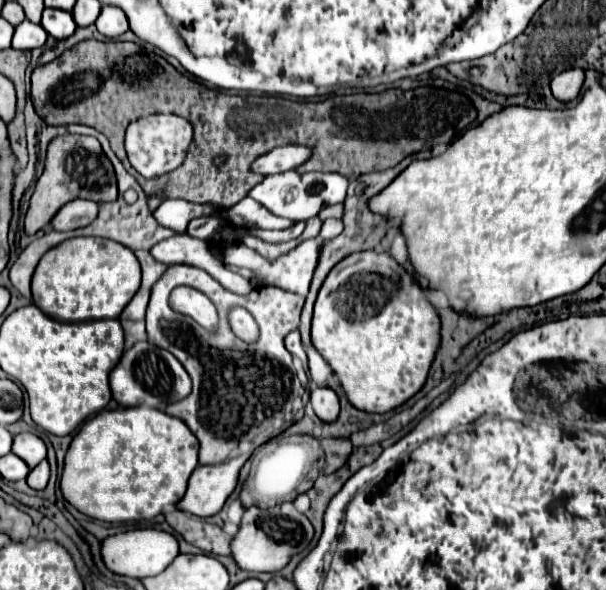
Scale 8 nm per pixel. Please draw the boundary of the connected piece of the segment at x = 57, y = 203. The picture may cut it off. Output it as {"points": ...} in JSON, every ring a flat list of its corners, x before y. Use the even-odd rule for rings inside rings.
{"points":[[65,133,49,143,43,175,37,181,29,211,25,215,25,233,35,235,39,229,45,229,53,215,73,199,91,199,95,203,113,201,117,199,117,181,113,167,95,137]]}

